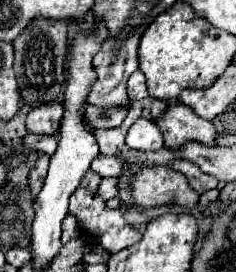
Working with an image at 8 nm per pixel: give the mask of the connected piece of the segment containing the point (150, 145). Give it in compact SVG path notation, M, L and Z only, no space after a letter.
M138 118L126 134L126 146L132 150L150 152L150 150L160 150L164 146L164 140L152 120Z

